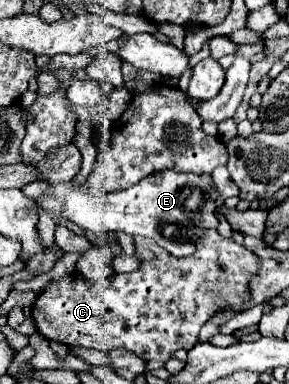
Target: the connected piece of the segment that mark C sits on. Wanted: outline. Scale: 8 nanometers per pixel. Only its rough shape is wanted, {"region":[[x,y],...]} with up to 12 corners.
{"region":[[207,230],[175,258],[65,274],[33,304],[69,348],[167,362],[221,310],[243,312],[261,258]]}

